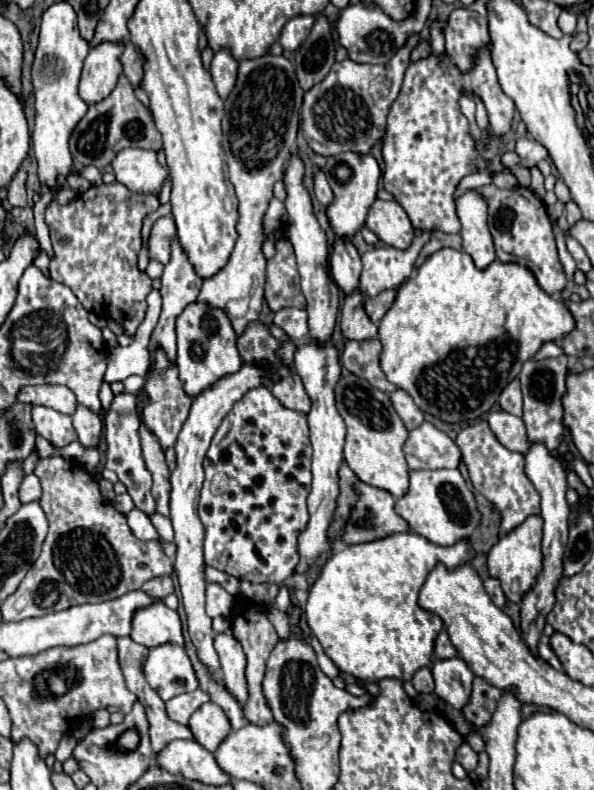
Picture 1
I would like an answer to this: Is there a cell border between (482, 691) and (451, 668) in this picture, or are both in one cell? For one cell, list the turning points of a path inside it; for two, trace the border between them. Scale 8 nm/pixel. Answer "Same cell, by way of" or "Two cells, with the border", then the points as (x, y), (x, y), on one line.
Two cells, with the border (462, 712), (462, 710), (470, 703), (473, 681), (475, 680), (476, 676)

